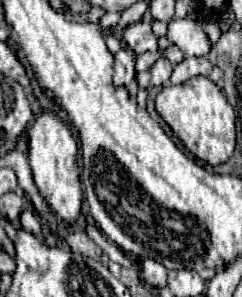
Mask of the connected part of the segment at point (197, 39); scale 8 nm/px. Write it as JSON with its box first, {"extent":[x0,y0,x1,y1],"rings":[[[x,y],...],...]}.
{"extent":[168,18,212,56],"rings":[[[176,18],[168,22],[168,40],[176,44],[186,56],[206,56],[212,48],[212,42],[198,26],[196,20]]]}

